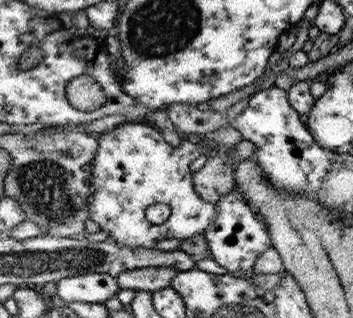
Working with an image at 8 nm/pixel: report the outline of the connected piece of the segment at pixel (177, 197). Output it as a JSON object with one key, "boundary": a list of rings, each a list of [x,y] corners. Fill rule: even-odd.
{"boundary":[[[140,121],[125,122],[117,126],[115,131],[100,135],[101,149],[97,155],[96,192],[92,195],[93,220],[99,224],[103,231],[110,234],[109,241],[116,241],[125,247],[155,248],[162,239],[189,239],[196,235],[203,235],[206,229],[213,224],[217,216],[216,205],[205,202],[196,192],[194,174],[191,172],[191,162],[199,158],[205,151],[195,139],[183,138],[179,147],[169,145],[161,131],[152,128],[149,124]],[[155,203],[169,205],[172,213],[162,225],[149,223],[145,211]]]}

